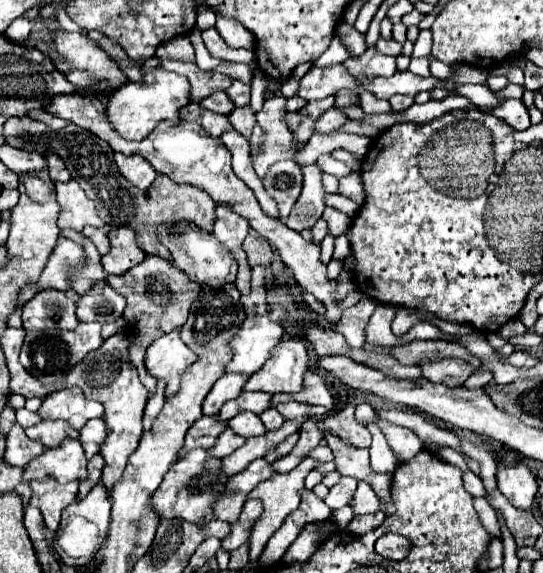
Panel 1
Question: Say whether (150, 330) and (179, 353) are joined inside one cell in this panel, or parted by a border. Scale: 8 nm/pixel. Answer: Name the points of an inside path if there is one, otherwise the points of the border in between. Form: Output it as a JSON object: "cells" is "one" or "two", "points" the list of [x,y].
{"cells":"two","points":[[157,379],[146,368],[146,350],[160,336],[171,332],[174,328],[181,327]]}

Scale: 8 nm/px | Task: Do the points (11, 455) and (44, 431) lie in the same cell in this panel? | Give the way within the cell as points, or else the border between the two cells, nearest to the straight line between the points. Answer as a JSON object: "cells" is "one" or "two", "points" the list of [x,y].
{"cells":"two","points":[[25,429],[26,434],[31,439],[39,440],[40,442],[42,442],[42,444],[44,444],[44,446],[46,446],[46,448],[49,449]]}

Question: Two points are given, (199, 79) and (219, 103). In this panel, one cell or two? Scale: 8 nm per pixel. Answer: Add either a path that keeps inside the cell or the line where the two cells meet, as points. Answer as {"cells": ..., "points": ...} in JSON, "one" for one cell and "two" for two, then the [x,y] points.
{"cells":"two","points":[[200,103],[204,98],[207,98],[210,94],[212,94],[212,92],[225,91]]}

